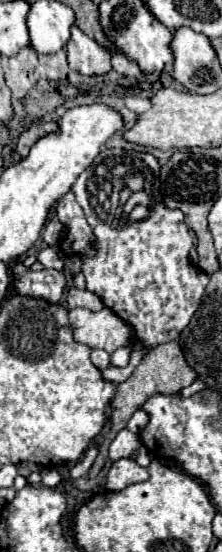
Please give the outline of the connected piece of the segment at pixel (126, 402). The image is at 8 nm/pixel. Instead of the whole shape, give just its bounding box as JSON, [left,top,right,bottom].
[89,342,197,478]

